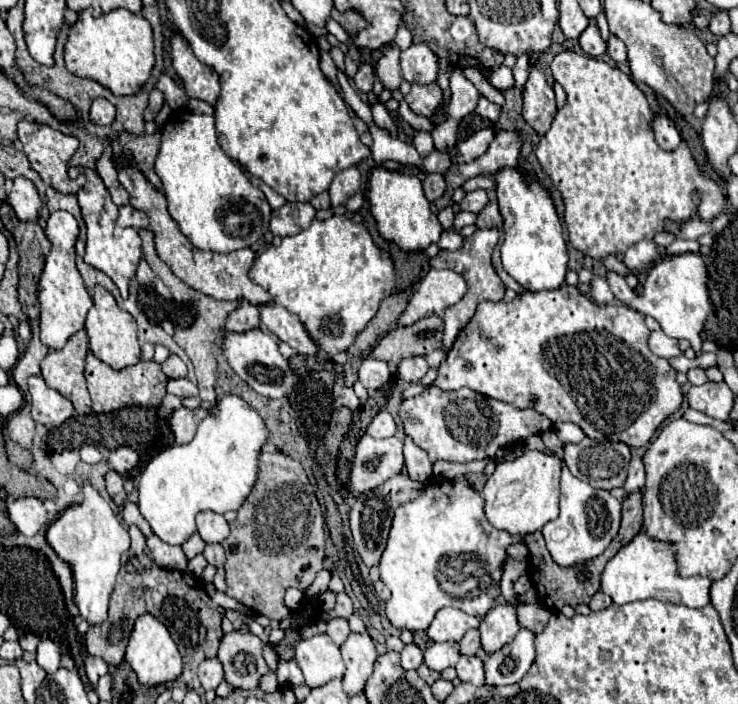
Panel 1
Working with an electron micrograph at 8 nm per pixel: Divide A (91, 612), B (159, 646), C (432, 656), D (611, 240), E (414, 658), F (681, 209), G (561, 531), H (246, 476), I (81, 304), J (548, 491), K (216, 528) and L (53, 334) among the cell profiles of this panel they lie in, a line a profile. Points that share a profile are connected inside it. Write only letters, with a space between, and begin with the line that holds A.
A
B
C
D F
E
G
H
I L
J
K

